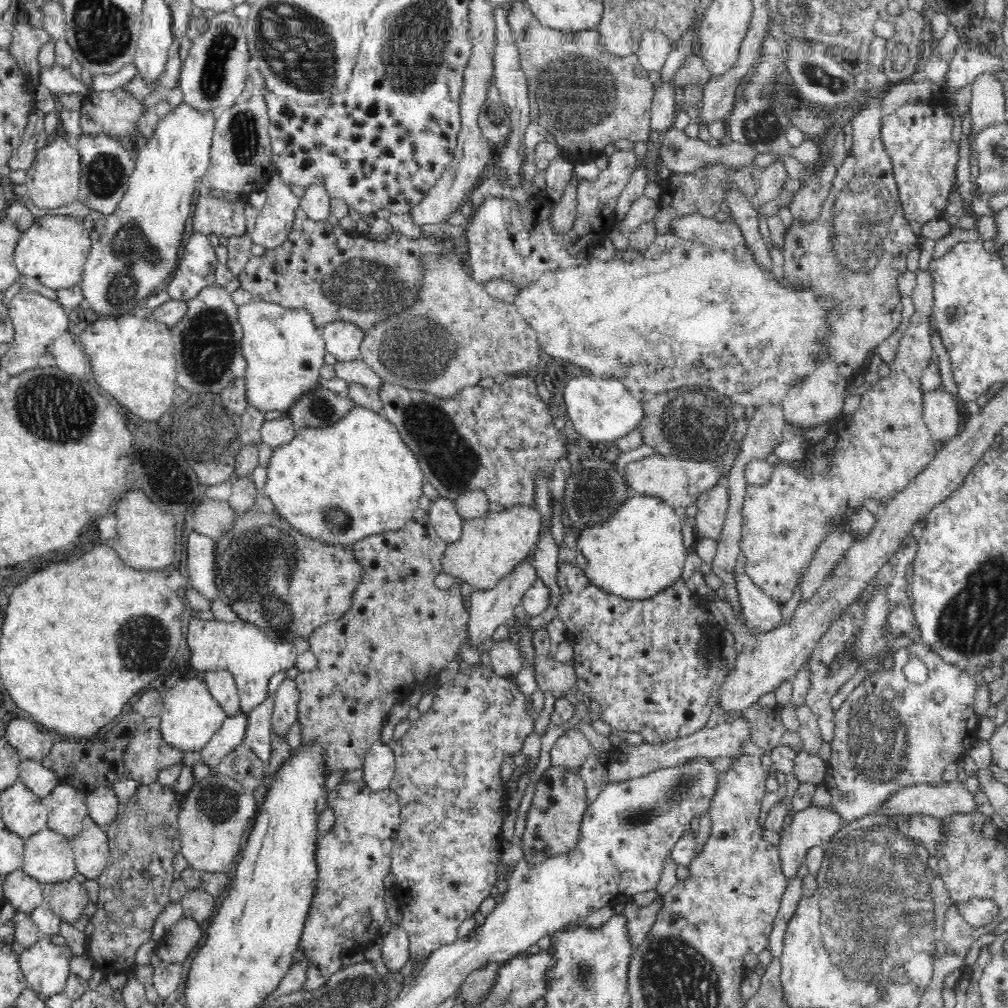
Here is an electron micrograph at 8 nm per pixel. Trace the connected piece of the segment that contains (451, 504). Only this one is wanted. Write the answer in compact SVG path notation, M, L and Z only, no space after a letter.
M440 496L431 502L428 513L436 534L444 542L454 543L460 538L463 518L456 510L455 501Z

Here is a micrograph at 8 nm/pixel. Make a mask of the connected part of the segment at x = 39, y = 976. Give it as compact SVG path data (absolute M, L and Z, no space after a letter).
M42 937L20 953L19 959L30 990L46 997L65 990L70 972L67 950Z

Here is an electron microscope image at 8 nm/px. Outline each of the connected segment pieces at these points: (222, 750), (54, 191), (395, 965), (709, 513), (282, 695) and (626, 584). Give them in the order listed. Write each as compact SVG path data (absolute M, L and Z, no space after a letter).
M240 712L234 717L229 717L220 727L218 732L201 748L202 764L210 768L212 777L218 773L222 758L236 745L243 742L246 726L246 714Z
M56 135L47 146L37 149L34 163L26 171L27 195L32 199L32 204L40 208L53 209L66 206L78 199L81 161L76 151L66 137Z
M392 924L389 932L380 938L382 940L382 961L388 968L388 974L398 974L409 954L409 938L400 924Z
M721 483L707 490L695 502L698 507L696 530L706 538L718 541L729 506L727 484Z
M286 679L282 680L282 684L276 690L274 712L270 720L271 736L287 737L292 724L297 720L297 701L300 693L295 686L294 680Z
M633 493L612 516L578 537L576 564L598 588L626 600L646 600L682 578L688 550L682 540L682 513L661 498Z

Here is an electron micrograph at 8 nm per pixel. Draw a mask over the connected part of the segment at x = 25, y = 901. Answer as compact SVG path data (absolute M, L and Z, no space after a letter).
M21 868L4 876L3 893L16 912L20 911L28 916L44 901L42 884Z

